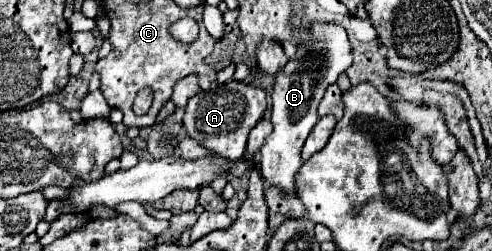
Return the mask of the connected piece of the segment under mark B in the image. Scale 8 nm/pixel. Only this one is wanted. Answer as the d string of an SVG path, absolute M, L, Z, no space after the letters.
M313 22L311 24L311 42L313 42L313 46L309 46L309 48L301 48L303 44L299 44L299 48L297 48L297 58L307 58L307 60L301 60L301 62L289 60L281 68L281 72L275 74L275 84L273 84L273 92L271 92L271 98L273 98L273 112L271 112L273 132L269 134L269 140L265 140L265 144L259 150L259 158L261 158L259 166L261 166L261 174L263 174L265 184L267 186L281 186L283 190L287 190L287 194L293 194L293 196L297 196L297 192L295 192L295 174L303 164L301 148L303 148L303 142L309 136L311 128L319 120L317 106L319 106L319 102L321 102L321 98L325 94L325 88L329 84L337 82L337 78L343 72L347 72L347 68L353 62L351 44L349 44L349 38L347 38L347 32L345 32L343 26L337 26L333 22Z

